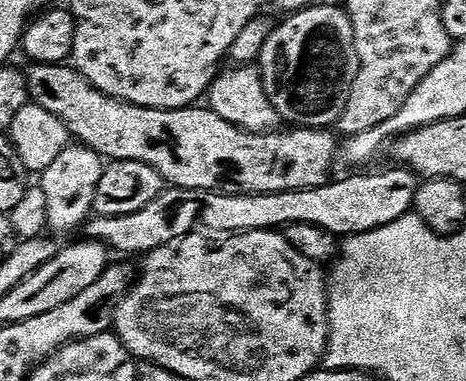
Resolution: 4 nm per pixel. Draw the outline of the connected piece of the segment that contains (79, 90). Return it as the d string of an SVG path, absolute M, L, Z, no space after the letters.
M37 62L28 67L25 75L30 101L53 112L53 116L57 116L65 128L69 128L76 143L88 146L104 160L149 164L149 168L157 171L168 187L217 191L219 194L276 194L321 188L326 182L332 181L331 169L337 166L337 138L326 129L280 128L266 134L251 134L248 130L229 124L229 120L221 120L221 116L217 116L210 108L154 110L134 106L120 98L111 98L96 86L91 86L89 80L82 78L71 64Z

